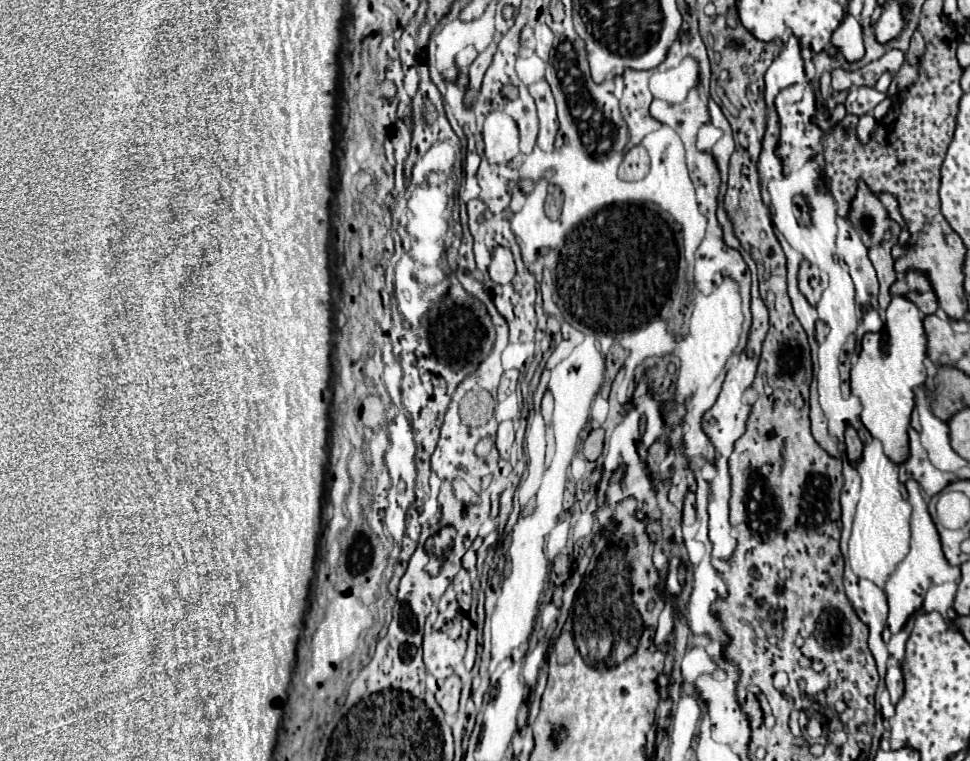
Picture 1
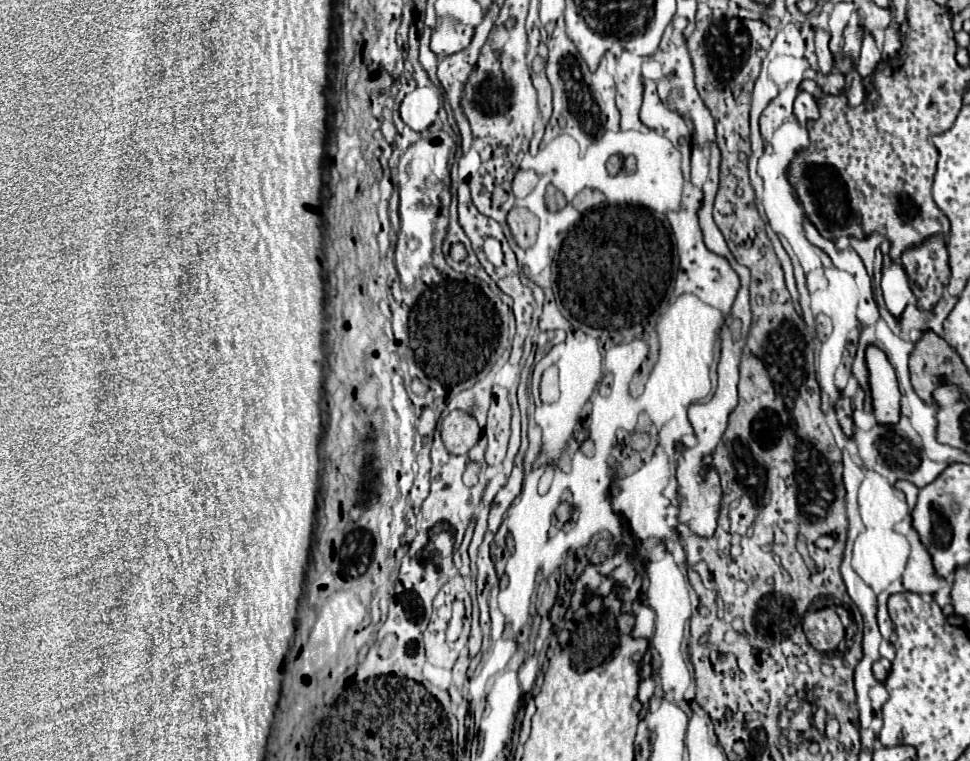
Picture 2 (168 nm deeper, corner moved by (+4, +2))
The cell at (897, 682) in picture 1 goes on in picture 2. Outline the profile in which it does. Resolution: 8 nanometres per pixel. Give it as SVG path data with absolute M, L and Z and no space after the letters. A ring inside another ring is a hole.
M880 658L876 664L874 664L874 676L876 676L876 680L878 682L886 682L886 678L888 678L888 674L890 674L890 668L892 668L892 664L886 660L886 658Z

